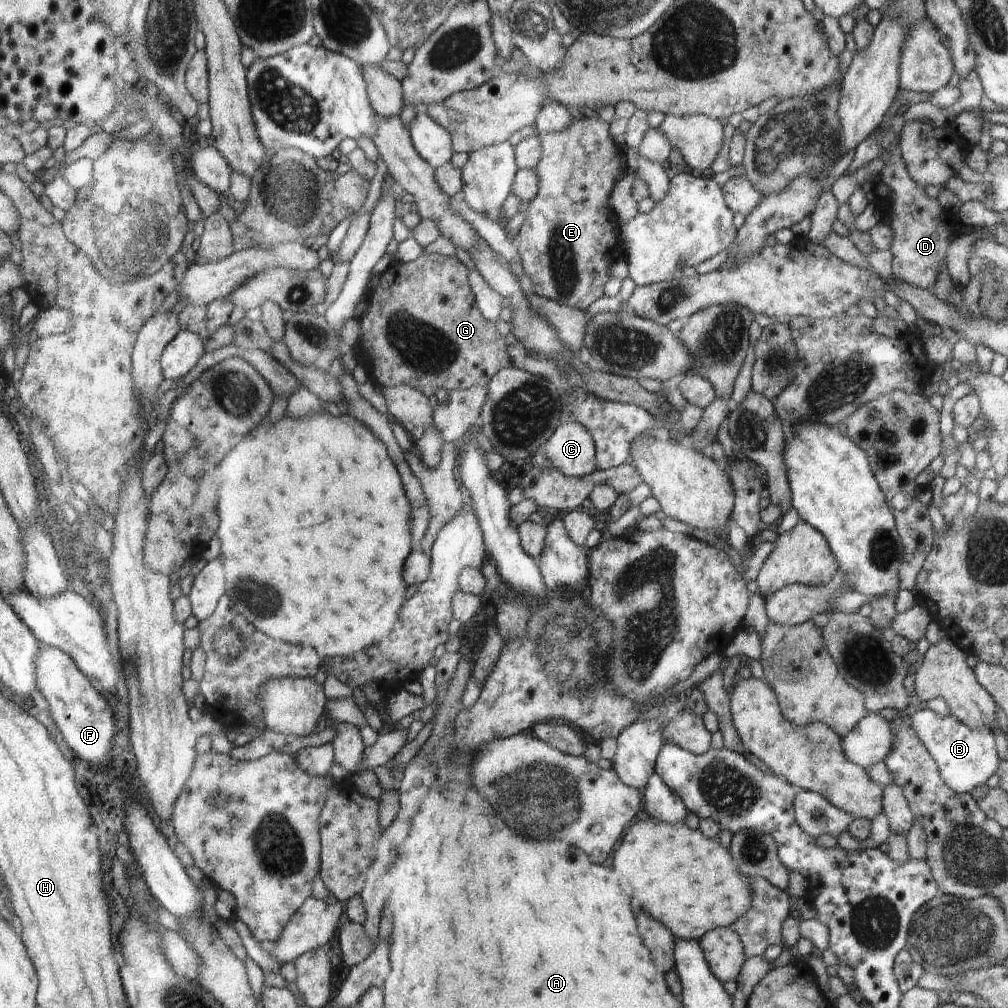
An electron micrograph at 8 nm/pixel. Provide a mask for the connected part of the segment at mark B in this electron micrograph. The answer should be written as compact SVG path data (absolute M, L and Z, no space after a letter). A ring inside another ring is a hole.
M918 709L910 716L910 722L918 740L936 760L940 777L953 792L968 794L970 790L977 789L996 772L998 764L1001 764L990 728L968 727L953 715L943 716L929 709Z

